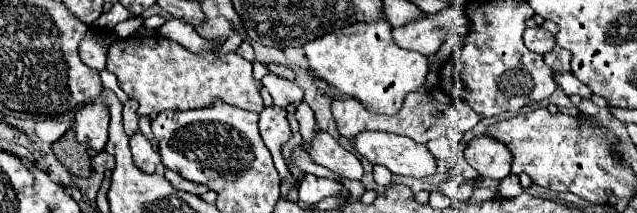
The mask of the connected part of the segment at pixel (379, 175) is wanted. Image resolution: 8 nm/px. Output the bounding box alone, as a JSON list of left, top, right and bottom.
[373,165,393,186]

